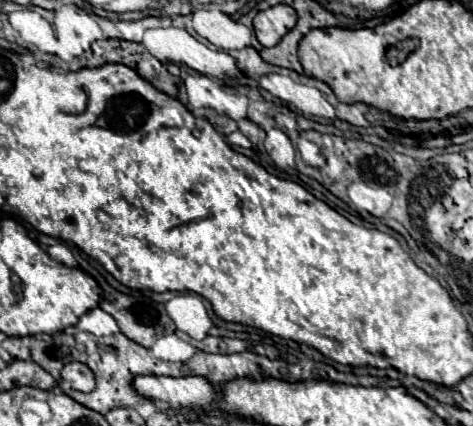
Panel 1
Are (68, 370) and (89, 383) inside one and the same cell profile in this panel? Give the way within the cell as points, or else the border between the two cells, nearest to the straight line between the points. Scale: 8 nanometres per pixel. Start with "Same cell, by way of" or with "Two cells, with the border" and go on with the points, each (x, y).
Same cell, by way of (78, 377)

